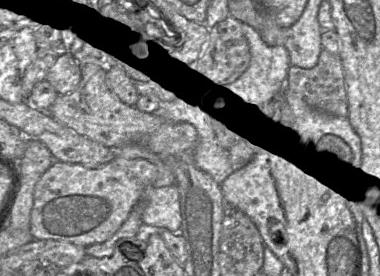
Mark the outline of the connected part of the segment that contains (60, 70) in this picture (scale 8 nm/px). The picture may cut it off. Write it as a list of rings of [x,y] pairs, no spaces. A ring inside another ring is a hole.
[[[57,53],[46,78],[58,95],[64,95],[77,88],[81,81],[80,64],[69,53]]]

